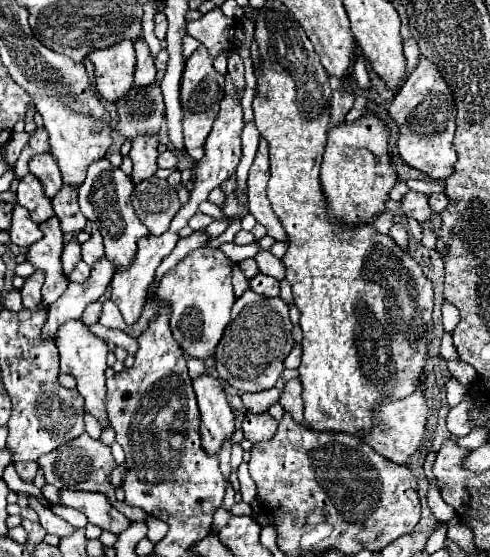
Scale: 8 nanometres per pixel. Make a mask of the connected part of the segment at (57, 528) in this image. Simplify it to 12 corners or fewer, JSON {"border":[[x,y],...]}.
{"border":[[29,495],[28,505],[36,511],[48,534],[62,538],[74,532],[71,524],[43,507]]}

